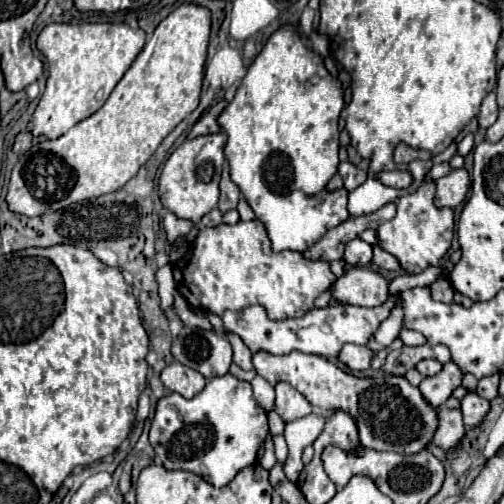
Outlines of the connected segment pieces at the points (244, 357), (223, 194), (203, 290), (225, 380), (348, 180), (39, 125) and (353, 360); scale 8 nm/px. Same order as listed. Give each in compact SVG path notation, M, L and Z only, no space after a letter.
M226 330L225 338L230 342L233 349L233 362L238 364L242 370L252 370L252 352L246 348L241 338L235 333Z
M227 161L223 164L221 181L220 181L220 212L234 210L240 200L240 188L230 180L229 164Z
M260 220L202 228L188 248L186 260L174 264L174 278L178 292L194 308L220 316L224 310L240 312L260 304L270 320L304 316L312 310L314 300L336 280L328 262L308 262L300 252L272 252Z
M224 374L208 380L206 388L190 400L180 394L160 398L150 428L150 444L158 464L166 470L194 472L214 488L222 488L242 468L257 462L258 450L268 435L267 412L254 402L250 382Z
M342 162L340 168L338 168L338 172L340 172L342 178L344 178L344 188L346 188L346 190L354 190L354 188L358 188L360 184L366 182L366 172L360 170L360 168L356 168L352 162Z
M48 24L36 40L38 50L48 62L48 80L31 121L31 134L60 138L74 124L92 116L132 66L144 42L144 30L124 24Z
M346 344L340 352L340 362L344 362L350 370L366 370L374 352L368 346L358 346L358 344Z

